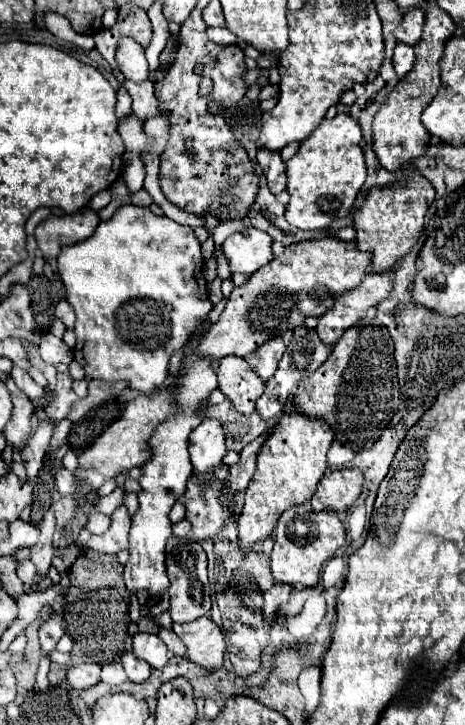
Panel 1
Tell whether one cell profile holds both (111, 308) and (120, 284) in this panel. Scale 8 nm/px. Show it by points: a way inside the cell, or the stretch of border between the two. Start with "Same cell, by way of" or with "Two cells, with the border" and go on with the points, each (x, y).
Same cell, by way of (114, 296)

